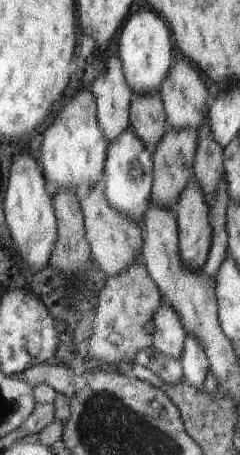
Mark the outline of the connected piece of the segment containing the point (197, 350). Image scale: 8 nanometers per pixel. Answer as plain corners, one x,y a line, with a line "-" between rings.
186,335
182,355
179,359
182,366
184,381
194,389
203,389
204,379
208,375
210,363
202,343
196,335

